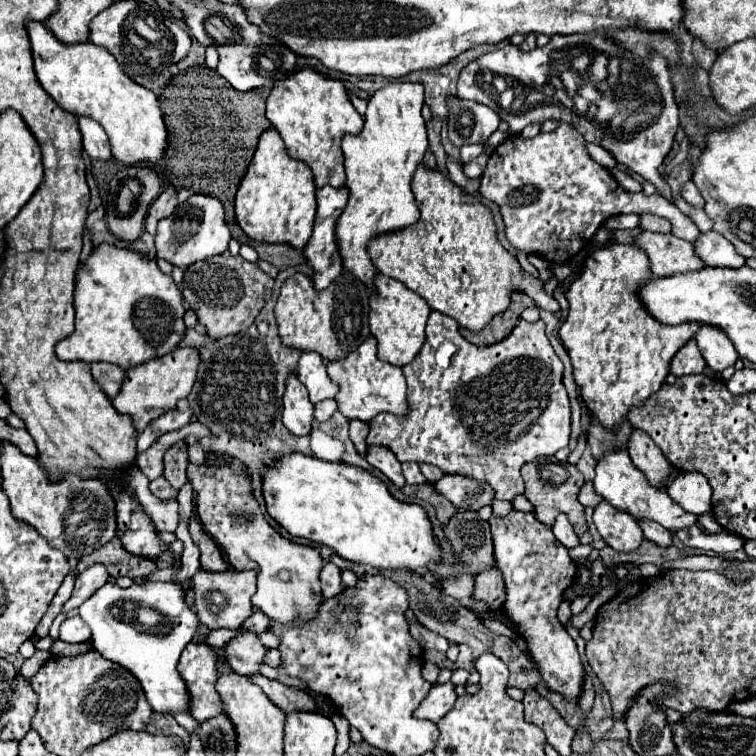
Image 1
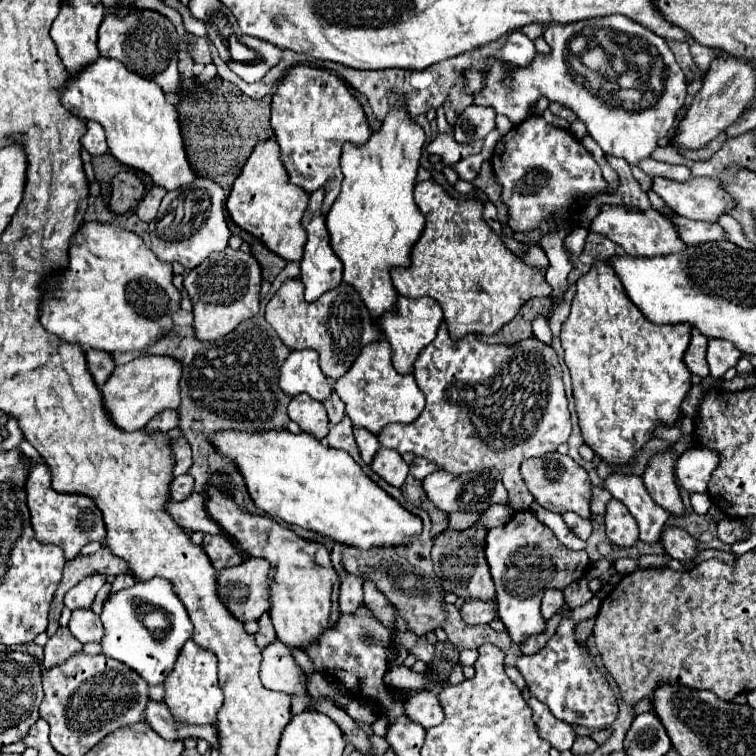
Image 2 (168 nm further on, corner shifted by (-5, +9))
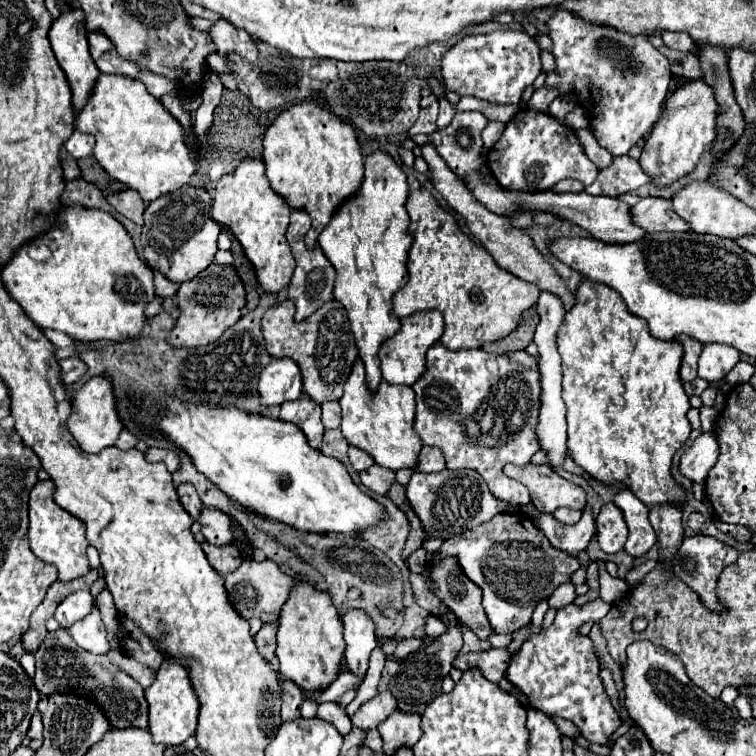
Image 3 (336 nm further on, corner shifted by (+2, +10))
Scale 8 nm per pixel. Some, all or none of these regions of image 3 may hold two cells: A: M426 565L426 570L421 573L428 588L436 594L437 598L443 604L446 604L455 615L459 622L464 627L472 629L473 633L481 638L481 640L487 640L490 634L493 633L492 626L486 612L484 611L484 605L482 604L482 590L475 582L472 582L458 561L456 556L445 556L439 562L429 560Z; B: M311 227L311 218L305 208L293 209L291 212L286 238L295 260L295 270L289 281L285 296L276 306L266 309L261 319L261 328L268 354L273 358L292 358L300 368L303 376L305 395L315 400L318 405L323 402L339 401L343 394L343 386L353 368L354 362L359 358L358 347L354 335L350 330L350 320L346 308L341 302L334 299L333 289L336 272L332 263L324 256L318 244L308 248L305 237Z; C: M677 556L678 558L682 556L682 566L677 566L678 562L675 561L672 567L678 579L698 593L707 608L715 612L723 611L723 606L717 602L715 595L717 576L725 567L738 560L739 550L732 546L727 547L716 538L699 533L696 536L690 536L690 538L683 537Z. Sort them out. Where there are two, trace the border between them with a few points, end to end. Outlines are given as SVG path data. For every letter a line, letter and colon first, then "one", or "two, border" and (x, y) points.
A: one
B: two, border (285, 296), (295, 307), (293, 317), (297, 321), (309, 315), (325, 301), (333, 299)
C: one

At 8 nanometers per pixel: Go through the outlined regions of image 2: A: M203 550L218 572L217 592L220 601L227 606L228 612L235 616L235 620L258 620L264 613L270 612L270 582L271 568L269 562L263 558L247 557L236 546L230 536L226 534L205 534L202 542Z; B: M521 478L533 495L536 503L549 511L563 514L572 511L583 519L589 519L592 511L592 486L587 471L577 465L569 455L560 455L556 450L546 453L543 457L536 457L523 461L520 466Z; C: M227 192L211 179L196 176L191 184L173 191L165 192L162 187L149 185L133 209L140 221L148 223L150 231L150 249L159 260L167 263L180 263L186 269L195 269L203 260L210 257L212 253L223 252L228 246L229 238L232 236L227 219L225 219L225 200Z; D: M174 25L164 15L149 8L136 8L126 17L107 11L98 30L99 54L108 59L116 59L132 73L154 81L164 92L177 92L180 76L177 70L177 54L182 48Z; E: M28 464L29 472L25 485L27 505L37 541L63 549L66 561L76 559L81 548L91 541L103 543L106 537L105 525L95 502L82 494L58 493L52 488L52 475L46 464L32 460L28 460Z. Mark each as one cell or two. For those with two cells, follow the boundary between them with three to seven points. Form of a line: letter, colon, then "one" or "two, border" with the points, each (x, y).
A: two, border (245, 556), (239, 564), (228, 566), (218, 572)
B: one
C: two, border (166, 192), (160, 200), (154, 217), (148, 224)
D: one
E: one

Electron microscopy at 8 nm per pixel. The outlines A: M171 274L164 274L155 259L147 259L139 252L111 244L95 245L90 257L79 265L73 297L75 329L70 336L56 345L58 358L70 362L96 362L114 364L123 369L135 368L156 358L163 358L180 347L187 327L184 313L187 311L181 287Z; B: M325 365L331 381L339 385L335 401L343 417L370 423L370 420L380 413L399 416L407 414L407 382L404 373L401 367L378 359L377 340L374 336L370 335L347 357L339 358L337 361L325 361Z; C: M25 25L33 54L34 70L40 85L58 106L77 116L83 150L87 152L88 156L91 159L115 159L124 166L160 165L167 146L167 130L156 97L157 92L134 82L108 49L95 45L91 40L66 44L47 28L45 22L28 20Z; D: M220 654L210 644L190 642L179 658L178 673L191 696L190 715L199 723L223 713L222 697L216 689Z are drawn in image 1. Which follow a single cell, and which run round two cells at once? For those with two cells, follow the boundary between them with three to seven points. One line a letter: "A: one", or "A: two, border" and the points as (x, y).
A: one
B: one
C: two, border (77, 117), (81, 115), (90, 117), (101, 127), (108, 139), (113, 158)
D: one

